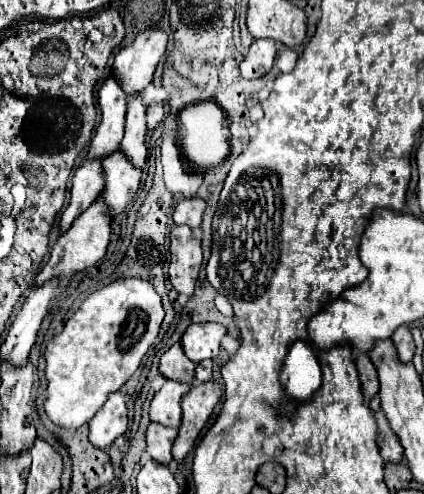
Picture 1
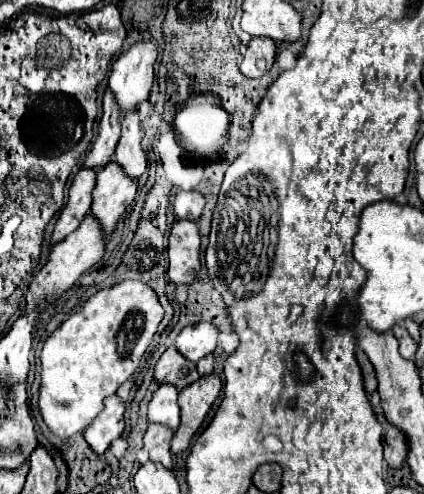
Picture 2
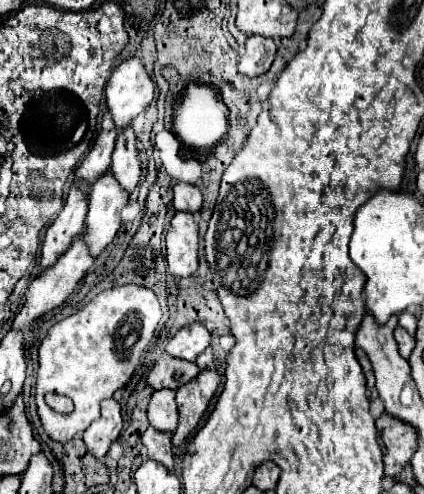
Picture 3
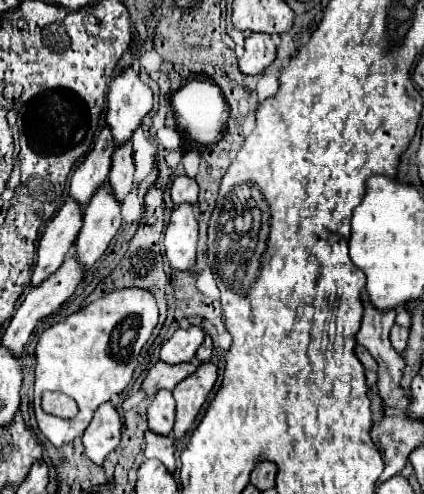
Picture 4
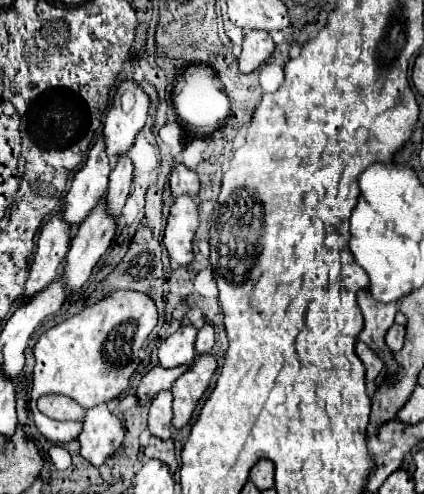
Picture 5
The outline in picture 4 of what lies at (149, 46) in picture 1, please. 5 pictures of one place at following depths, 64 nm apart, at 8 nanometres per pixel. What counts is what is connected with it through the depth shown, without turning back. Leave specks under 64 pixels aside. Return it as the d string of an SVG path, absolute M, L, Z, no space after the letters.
M126 68L116 76L108 90L106 122L114 138L114 148L124 146L134 130L142 124L144 116L152 110L152 90L140 80L140 76Z

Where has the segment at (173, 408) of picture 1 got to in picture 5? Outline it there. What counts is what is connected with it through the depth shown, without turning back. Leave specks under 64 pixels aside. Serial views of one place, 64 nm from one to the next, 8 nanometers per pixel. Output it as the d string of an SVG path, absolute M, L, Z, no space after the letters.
M160 392L152 404L148 414L148 428L154 436L162 440L170 440L172 436L172 392Z

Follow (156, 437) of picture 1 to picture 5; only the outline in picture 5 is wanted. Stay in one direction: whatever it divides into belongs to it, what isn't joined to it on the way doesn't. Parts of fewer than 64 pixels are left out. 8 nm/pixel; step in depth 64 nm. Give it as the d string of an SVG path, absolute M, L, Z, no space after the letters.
M156 436L150 438L150 444L146 446L144 450L146 458L156 458L156 460L162 460L170 472L174 474L176 468L178 468L178 460L176 460L176 448L174 448L174 442L172 440L160 440Z

